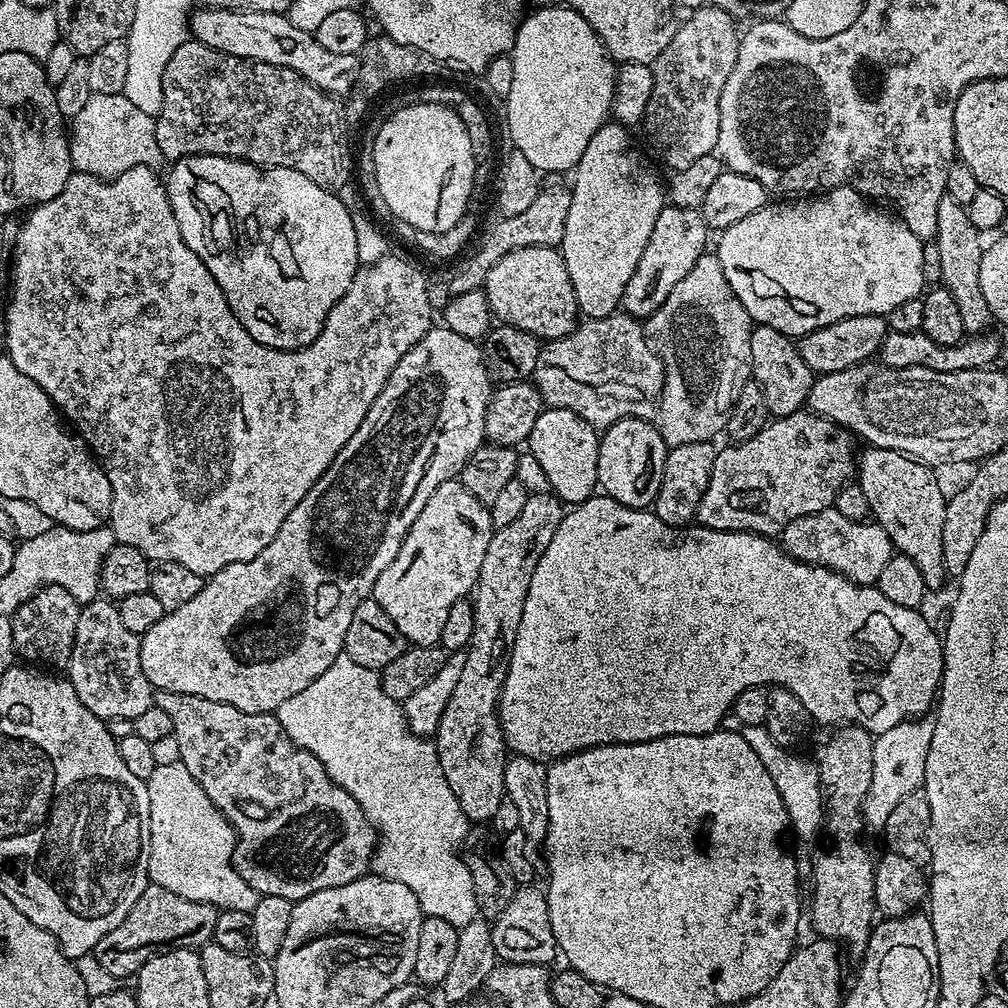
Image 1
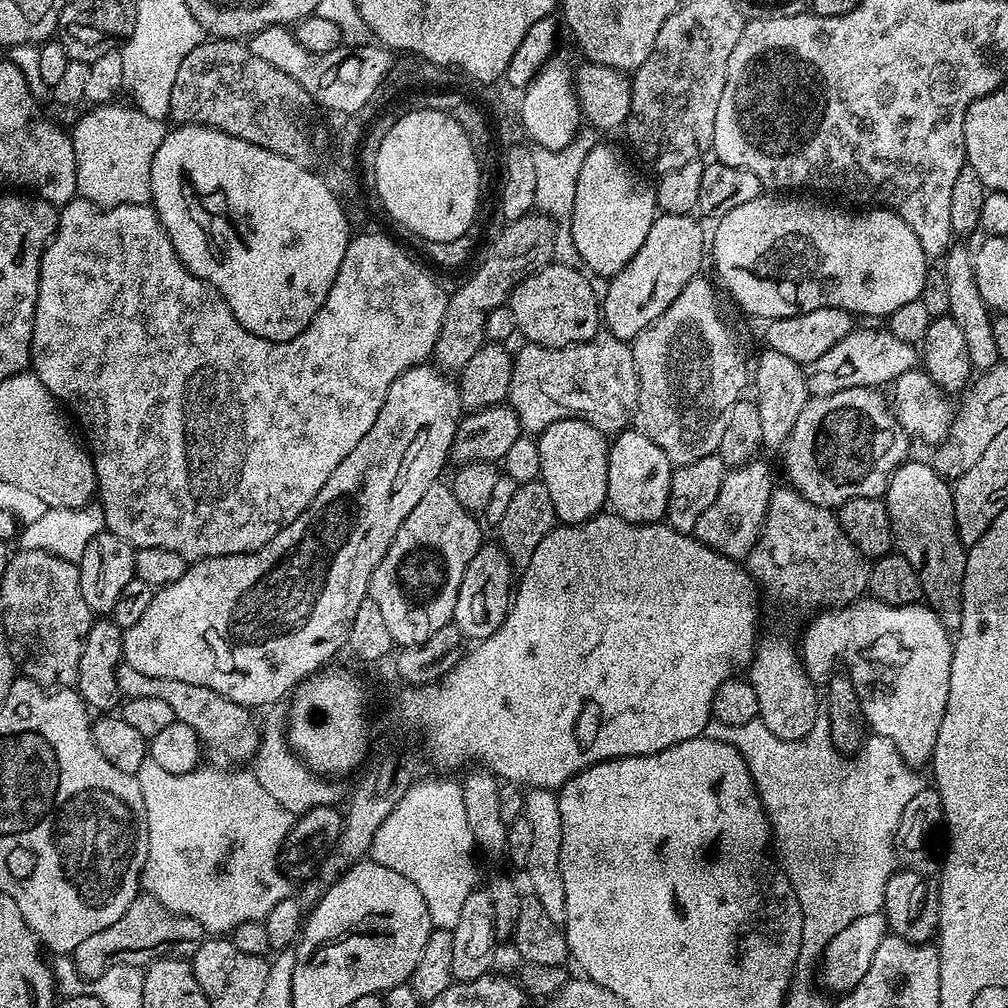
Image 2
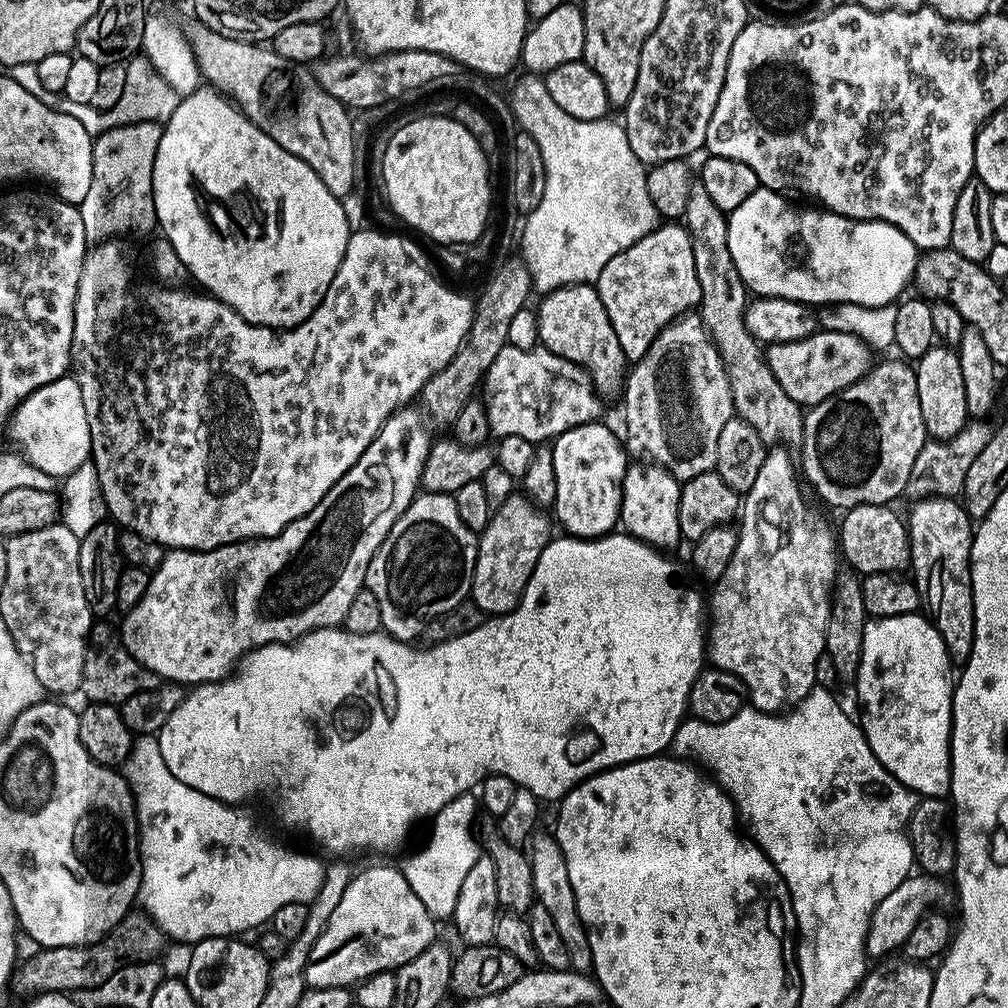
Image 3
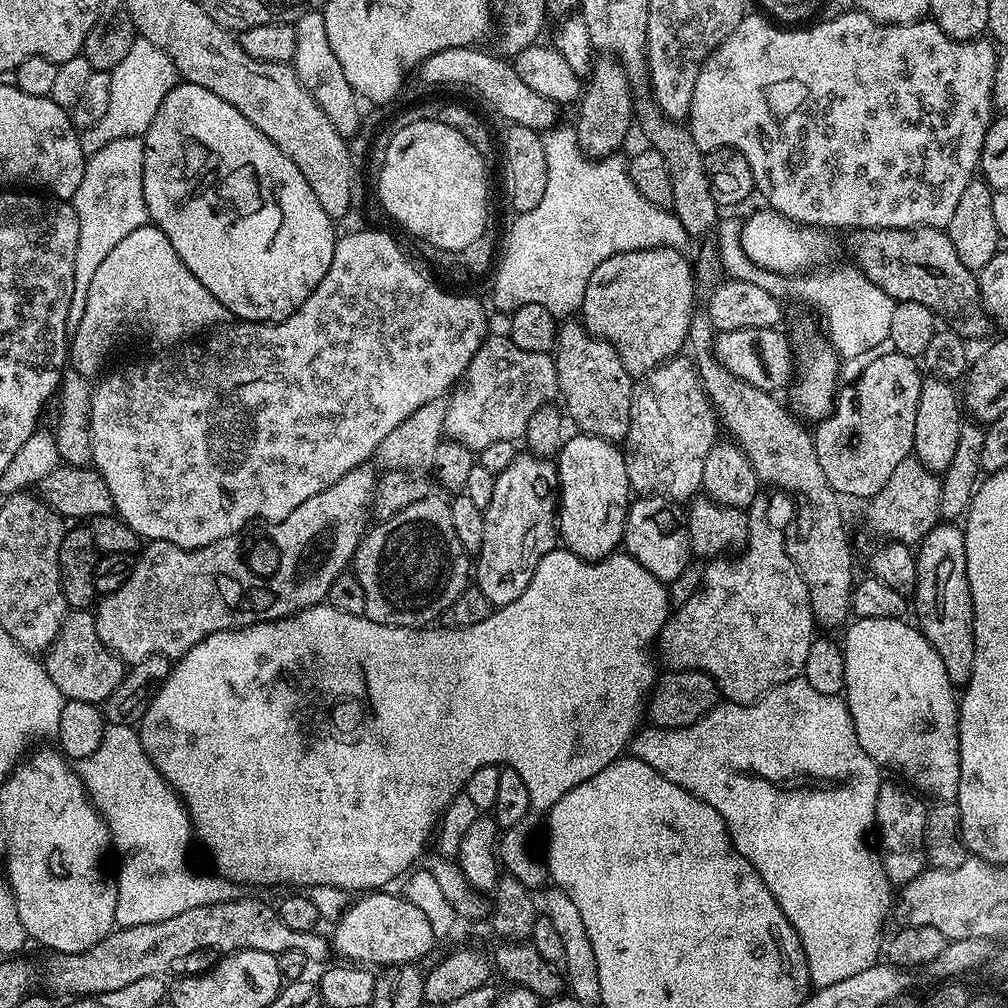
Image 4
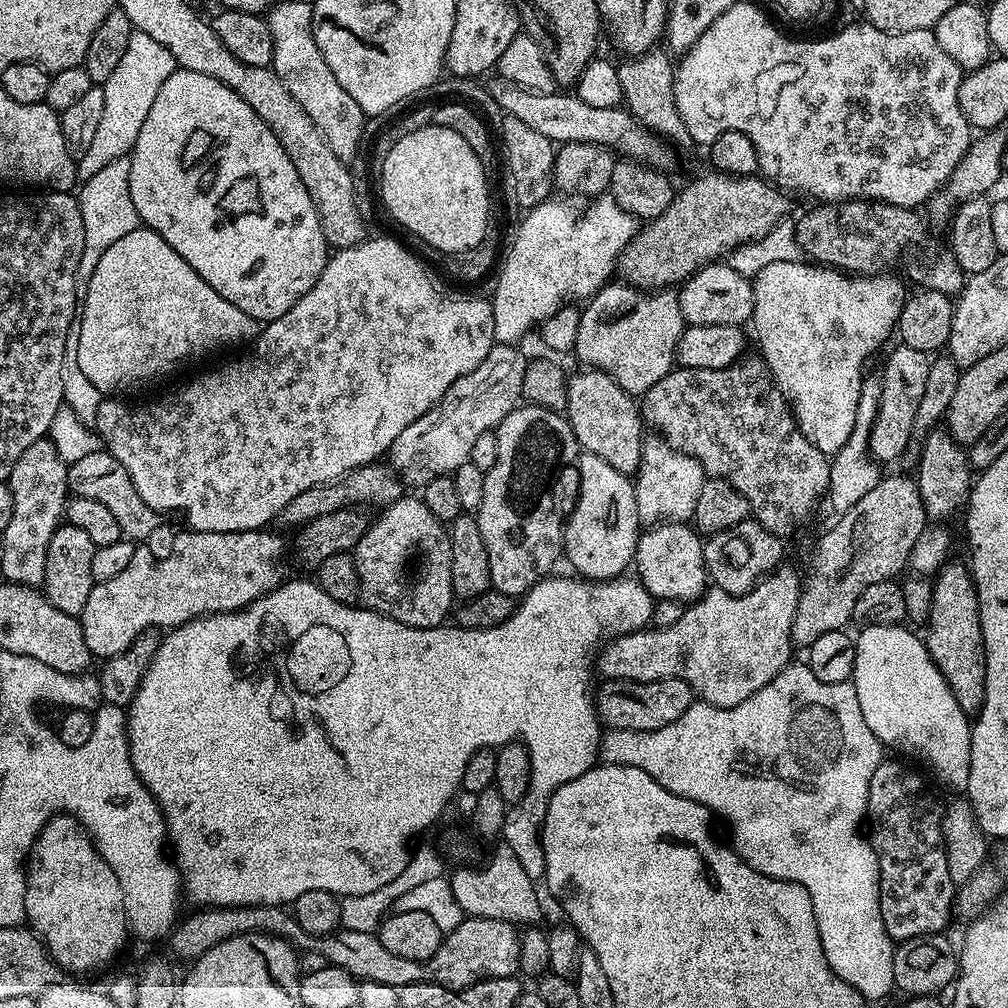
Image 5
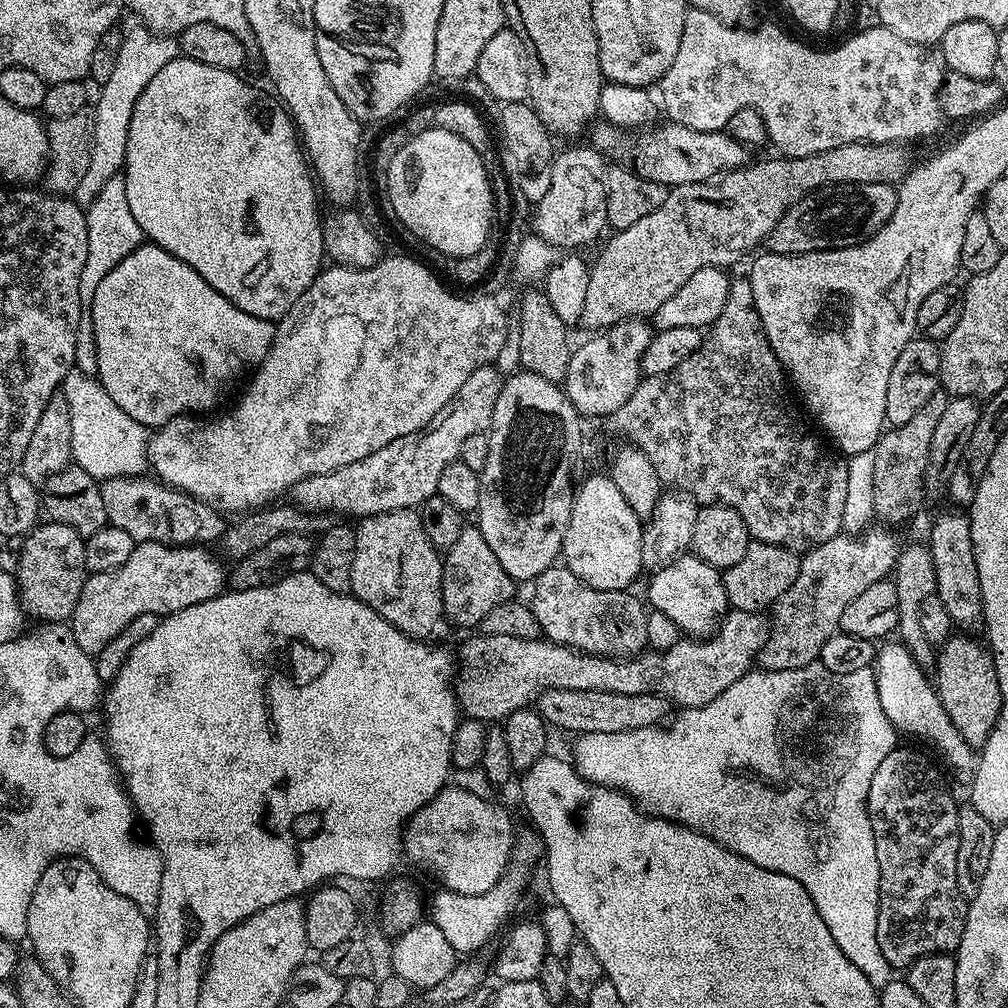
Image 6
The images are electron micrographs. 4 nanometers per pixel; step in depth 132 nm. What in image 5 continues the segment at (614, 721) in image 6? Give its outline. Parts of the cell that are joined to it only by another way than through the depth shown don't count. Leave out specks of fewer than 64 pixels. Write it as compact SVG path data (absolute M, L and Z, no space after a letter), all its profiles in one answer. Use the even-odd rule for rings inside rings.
M662 678L654 682L604 680L601 685L595 693L594 703L601 725L608 730L662 730L662 726L678 722L694 702L693 690L682 678Z

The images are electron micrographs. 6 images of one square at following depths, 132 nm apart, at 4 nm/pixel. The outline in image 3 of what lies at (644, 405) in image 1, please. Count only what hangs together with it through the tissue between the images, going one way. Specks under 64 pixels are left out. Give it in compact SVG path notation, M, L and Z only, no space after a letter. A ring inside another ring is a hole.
M505 346L485 372L482 392L483 388L486 428L496 438L526 438L536 446L539 440L551 442L574 426L591 424L601 419L602 400L592 387L588 373L543 346Z

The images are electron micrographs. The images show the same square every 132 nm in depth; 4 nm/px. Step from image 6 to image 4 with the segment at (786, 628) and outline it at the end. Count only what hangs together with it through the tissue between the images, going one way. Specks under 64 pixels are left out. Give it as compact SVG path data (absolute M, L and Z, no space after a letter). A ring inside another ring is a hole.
M909 456L890 474L886 486L869 499L868 524L876 533L888 534L887 539L893 543L917 545L939 523L940 497L941 477L923 467L914 456Z

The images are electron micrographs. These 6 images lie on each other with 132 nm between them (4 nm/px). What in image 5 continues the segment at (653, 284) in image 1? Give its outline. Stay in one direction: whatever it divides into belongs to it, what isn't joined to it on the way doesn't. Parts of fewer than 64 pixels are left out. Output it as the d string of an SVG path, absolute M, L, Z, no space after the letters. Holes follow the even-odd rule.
M609 282L585 304L588 305L583 305L580 314L574 349L574 356L581 360L581 365L610 374L610 378L633 398L643 397L654 382L662 382L662 378L672 371L676 364L676 347L686 327L680 297L675 291L645 290L623 282Z

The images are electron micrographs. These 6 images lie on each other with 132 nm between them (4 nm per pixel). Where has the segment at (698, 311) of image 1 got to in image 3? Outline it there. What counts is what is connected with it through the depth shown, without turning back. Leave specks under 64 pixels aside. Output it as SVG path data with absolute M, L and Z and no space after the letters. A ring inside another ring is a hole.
M685 314L656 335L644 357L631 365L623 400L622 436L633 457L660 464L681 482L713 471L718 434L734 413L724 363L699 315Z

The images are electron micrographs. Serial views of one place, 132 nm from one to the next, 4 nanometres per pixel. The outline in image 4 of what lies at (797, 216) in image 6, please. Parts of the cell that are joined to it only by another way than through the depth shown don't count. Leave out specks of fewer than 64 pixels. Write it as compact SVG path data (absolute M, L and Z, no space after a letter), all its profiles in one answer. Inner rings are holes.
M858 228L847 233L848 236L848 252L852 255L851 263L859 268L862 274L866 274L866 278L870 278L870 282L874 282L874 286L878 286L878 290L886 290L886 294L890 294L890 298L894 298L897 302L905 300L906 302L922 302L922 306L926 306L949 329L956 332L965 342L972 342L979 336L984 336L990 329L990 321L988 319L988 311L984 308L984 304L980 301L980 281L977 273L972 272L966 266L962 266L962 261L958 259L958 254L954 251L954 242L950 242L947 231L943 228Z

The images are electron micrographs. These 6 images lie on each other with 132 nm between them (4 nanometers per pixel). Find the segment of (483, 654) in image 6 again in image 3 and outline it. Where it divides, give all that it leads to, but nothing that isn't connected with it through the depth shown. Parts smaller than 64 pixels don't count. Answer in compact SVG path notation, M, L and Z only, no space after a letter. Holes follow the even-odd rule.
M772 446L769 447L767 451L765 451L764 461L762 462L762 466L758 470L758 478L754 478L754 486L750 486L750 490L746 493L743 493L742 496L742 511L739 513L738 516L738 531L736 534L736 545L734 546L734 552L730 554L728 565L726 565L725 568L721 570L720 576L717 577L717 579L711 585L712 601L707 601L706 604L707 611L710 613L710 620L712 616L712 625L709 623L706 628L706 656L707 659L710 661L711 667L720 668L721 670L723 670L723 672L729 672L730 674L734 674L735 676L737 676L737 678L741 682L743 691L746 693L747 703L751 705L751 707L757 712L770 712L773 714L779 713L781 710L787 709L789 706L795 705L797 702L803 700L804 697L807 696L814 687L814 679L816 677L816 665L819 659L822 657L822 653L824 652L824 634L821 625L819 623L816 625L816 608L822 607L821 609L823 609L825 605L829 603L830 595L828 596L828 587L831 586L832 579L834 579L836 576L836 560L838 561L837 537L834 535L833 529L832 532L830 529L828 529L828 524L826 521L823 520L822 517L815 516L815 514L812 513L810 509L808 509L808 504L806 501L804 501L803 494L800 493L801 481L798 479L797 465L796 468L794 465L792 465L792 460L790 457L788 457L787 451L789 452L789 449L784 446Z

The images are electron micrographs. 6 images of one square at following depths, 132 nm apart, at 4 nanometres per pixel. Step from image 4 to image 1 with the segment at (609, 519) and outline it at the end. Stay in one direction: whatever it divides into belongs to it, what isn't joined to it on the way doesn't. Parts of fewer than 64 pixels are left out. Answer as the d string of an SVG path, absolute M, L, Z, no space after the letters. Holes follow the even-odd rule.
M545 407L534 422L526 441L527 451L538 458L546 479L550 481L551 493L565 506L575 506L586 502L597 491L598 446L600 436L590 422L578 418L574 410Z

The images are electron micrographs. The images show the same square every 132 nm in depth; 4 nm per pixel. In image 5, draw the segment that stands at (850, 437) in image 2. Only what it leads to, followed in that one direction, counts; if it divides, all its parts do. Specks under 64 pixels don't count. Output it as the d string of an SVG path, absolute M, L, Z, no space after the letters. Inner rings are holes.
M900 344L882 364L884 381L882 382L881 404L878 406L877 420L870 434L868 451L877 461L896 460L908 448L914 439L915 415L926 385L926 376L930 371L929 353L922 350L910 350L910 346Z

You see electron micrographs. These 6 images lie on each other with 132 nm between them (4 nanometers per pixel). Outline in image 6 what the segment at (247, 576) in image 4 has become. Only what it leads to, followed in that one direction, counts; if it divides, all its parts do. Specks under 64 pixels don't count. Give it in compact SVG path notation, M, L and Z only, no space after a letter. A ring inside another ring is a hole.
M137 543L134 554L130 554L130 558L126 558L126 562L122 562L120 568L109 572L93 572L89 575L82 586L78 606L74 606L74 614L70 621L74 642L78 642L82 650L95 654L102 650L102 646L106 646L106 642L122 634L122 630L126 630L126 624L134 622L138 614L154 614L163 618L171 612L177 612L186 606L198 606L198 602L206 602L220 595L226 588L226 564L215 551L213 552L204 546Z

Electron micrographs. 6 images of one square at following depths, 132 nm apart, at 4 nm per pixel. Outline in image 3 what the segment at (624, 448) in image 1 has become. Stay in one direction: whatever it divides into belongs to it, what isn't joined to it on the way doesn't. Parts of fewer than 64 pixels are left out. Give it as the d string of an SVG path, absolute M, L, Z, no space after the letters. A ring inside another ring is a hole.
M629 463L624 479L620 482L619 527L644 544L650 544L657 550L668 550L675 540L681 539L678 526L680 486L681 481L673 478L660 464Z

